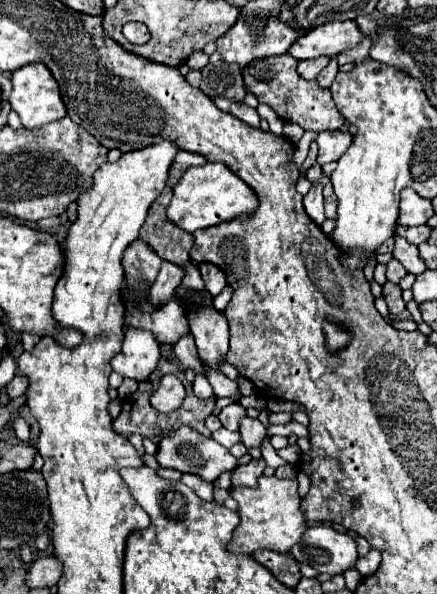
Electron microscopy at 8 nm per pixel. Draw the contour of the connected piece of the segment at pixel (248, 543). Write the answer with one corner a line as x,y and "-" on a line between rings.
261,476
257,488
235,488
229,494
237,500
241,516
241,524
237,526
229,546
229,550
235,554
253,554
255,550
273,550
283,554
289,552
307,530
307,518
301,510
301,496
297,492
297,480

